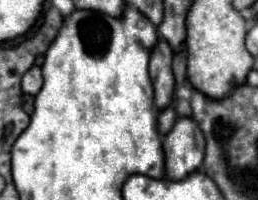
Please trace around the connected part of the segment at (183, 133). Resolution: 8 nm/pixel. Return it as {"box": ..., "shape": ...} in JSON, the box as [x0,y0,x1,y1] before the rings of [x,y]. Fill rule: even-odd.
{"box":[163,118,205,180],"shape":[[[177,118],[173,130],[165,136],[163,140],[163,150],[165,150],[165,172],[169,180],[183,180],[185,176],[189,176],[189,172],[197,172],[203,164],[203,156],[205,156],[205,138],[201,128],[197,126],[197,122],[193,118]]]}

